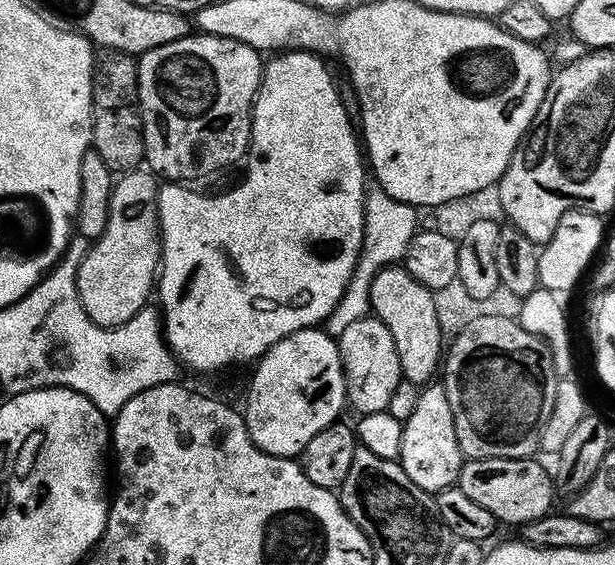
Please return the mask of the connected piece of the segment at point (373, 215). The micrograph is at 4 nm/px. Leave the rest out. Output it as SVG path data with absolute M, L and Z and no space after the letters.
M375 184L367 187L364 195L364 239L360 249L360 258L352 273L350 284L338 300L334 312L330 312L326 329L329 334L338 336L348 325L354 324L354 320L362 320L369 317L372 305L370 304L370 288L374 276L382 268L399 263L404 257L406 248L410 248L410 240L417 232L416 223L417 207L406 204L402 200L394 200L390 192L386 192Z

